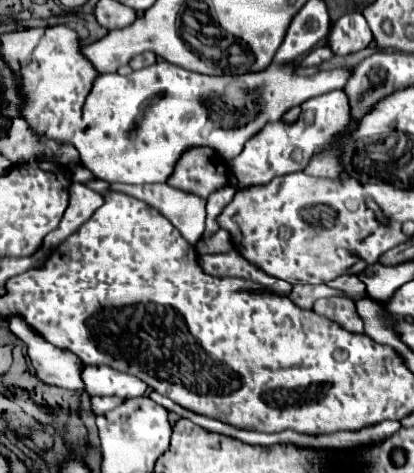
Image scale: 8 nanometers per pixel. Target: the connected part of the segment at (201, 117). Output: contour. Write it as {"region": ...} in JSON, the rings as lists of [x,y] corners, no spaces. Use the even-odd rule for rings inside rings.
{"region":[[[156,62],[144,70],[132,72],[130,76],[102,74],[88,94],[82,114],[82,126],[76,130],[72,142],[80,152],[80,162],[92,170],[92,174],[106,182],[124,184],[156,184],[166,182],[178,162],[180,154],[192,146],[212,146],[226,162],[236,158],[246,140],[264,128],[270,120],[280,120],[282,114],[298,106],[300,102],[346,86],[352,76],[352,68],[342,66],[328,72],[316,72],[312,76],[296,76],[294,68],[270,64],[262,72],[250,72],[242,76],[204,76],[192,74],[170,62]]]}

